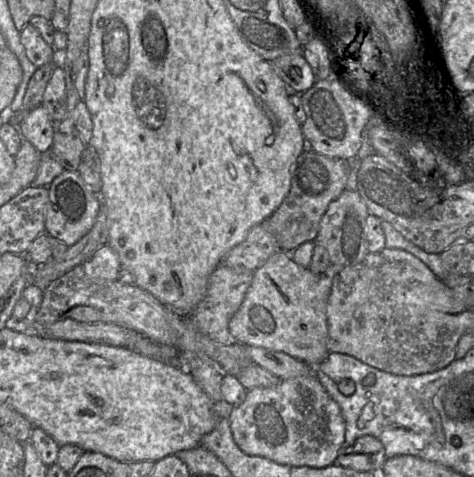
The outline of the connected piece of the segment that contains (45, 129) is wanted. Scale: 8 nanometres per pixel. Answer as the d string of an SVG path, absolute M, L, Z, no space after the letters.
M41 105L28 112L18 125L22 137L41 154L50 154L56 124L47 109Z

